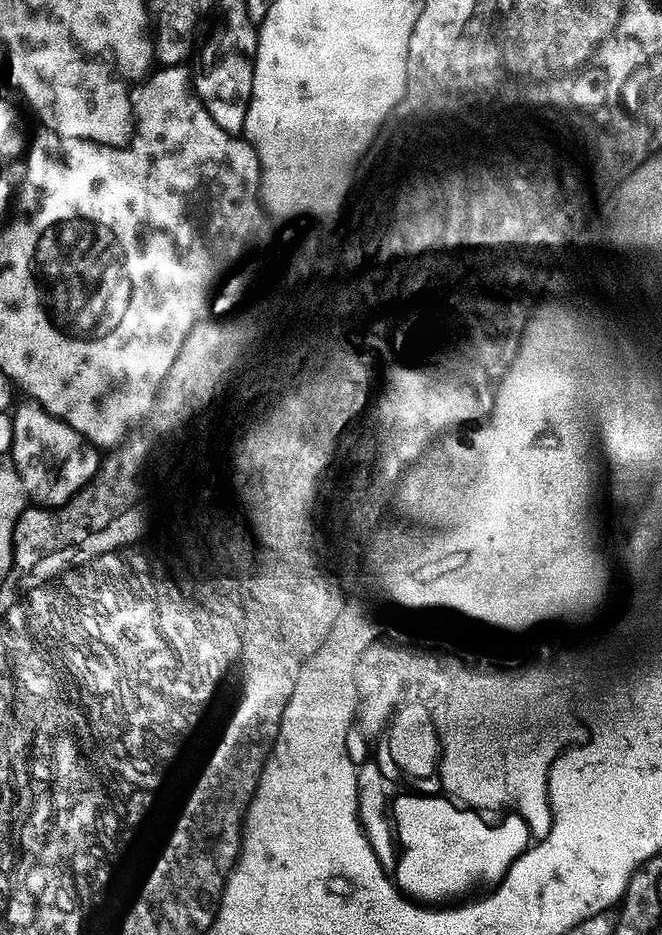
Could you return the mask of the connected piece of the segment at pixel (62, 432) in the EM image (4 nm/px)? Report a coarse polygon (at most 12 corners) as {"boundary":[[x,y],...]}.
{"boundary":[[35,402],[10,416],[11,463],[37,505],[89,477],[82,437]]}

